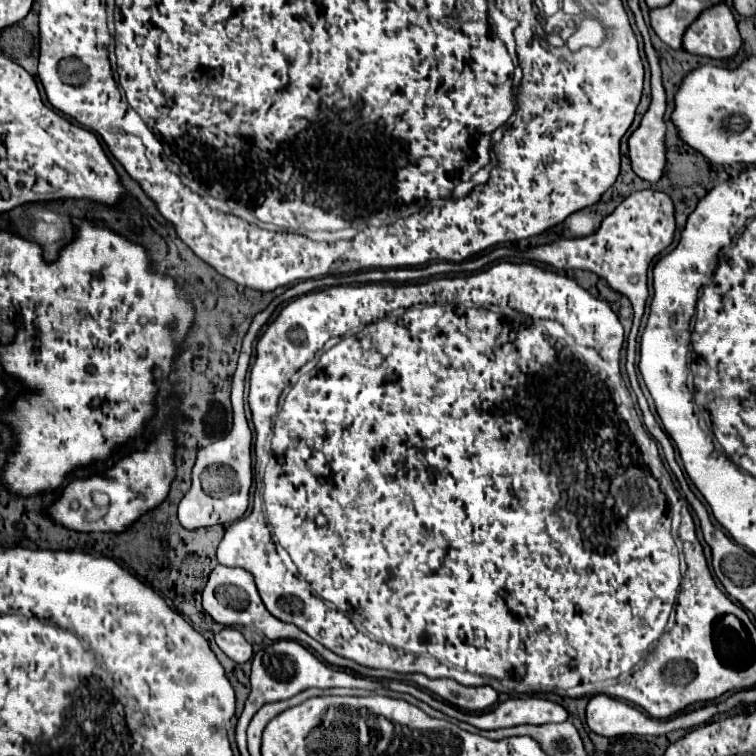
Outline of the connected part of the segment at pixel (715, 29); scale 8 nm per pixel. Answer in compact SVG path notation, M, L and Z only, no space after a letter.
M726 3L706 9L686 31L684 49L688 53L710 57L716 61L730 61L738 55L742 37L736 27L732 9Z

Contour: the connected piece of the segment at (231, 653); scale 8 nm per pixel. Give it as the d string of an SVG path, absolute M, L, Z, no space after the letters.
M226 627L220 633L214 635L218 647L236 663L246 663L252 657L252 645L246 641L246 637L234 629L234 627Z

